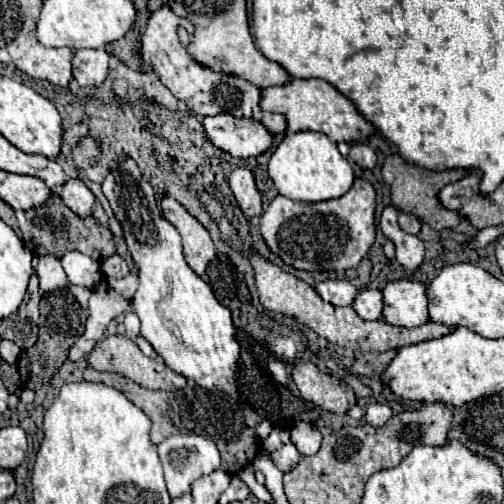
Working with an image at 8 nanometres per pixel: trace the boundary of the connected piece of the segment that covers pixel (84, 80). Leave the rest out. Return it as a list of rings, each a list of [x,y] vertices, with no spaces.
[[[77,49],[73,53],[73,77],[81,87],[97,87],[105,81],[109,53],[105,49]]]

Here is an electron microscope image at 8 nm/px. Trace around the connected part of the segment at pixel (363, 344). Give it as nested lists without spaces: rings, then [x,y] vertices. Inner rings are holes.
[[[257,253],[251,257],[251,265],[255,269],[255,279],[257,279],[257,289],[259,289],[259,299],[261,305],[269,311],[279,311],[285,315],[295,317],[303,325],[311,327],[319,337],[325,337],[327,341],[347,347],[347,349],[359,349],[359,351],[389,351],[389,349],[399,349],[405,345],[415,345],[423,343],[429,339],[443,337],[451,333],[453,329],[449,325],[439,325],[433,321],[427,321],[419,327],[407,329],[407,327],[393,327],[385,321],[363,321],[357,317],[353,307],[335,307],[331,303],[325,303],[313,287],[309,287],[305,281],[285,273],[281,267],[265,261]]]

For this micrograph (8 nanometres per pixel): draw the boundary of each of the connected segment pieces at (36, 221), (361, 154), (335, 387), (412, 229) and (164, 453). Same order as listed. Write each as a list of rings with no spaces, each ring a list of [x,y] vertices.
[[[53,197],[47,205],[29,211],[29,217],[25,217],[25,221],[19,221],[19,231],[21,231],[21,239],[25,243],[25,247],[29,251],[33,251],[35,255],[55,255],[61,257],[65,251],[81,251],[97,261],[109,257],[115,253],[115,243],[109,235],[109,231],[101,225],[97,225],[97,221],[93,217],[77,217],[69,207],[63,205],[63,201],[59,197]]]
[[[357,143],[353,145],[351,149],[351,155],[349,155],[361,169],[373,169],[375,163],[377,163],[377,157],[375,157],[375,151],[363,143]]]
[[[311,361],[295,365],[293,381],[305,401],[315,403],[329,413],[347,413],[357,403],[353,389],[333,383],[331,375],[319,371],[319,367]]]
[[[399,213],[399,227],[405,231],[405,233],[413,233],[413,235],[419,235],[421,231],[421,219],[415,217],[413,213]]]
[[[171,435],[163,443],[159,443],[159,459],[165,469],[165,481],[167,481],[167,491],[171,497],[185,495],[191,489],[191,483],[203,475],[213,473],[221,465],[221,455],[219,449],[215,447],[215,441],[201,437],[201,435]]]

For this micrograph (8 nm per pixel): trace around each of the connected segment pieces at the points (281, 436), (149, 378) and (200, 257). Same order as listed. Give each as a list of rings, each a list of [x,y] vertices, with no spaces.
[[[273,429],[271,435],[267,437],[267,441],[263,443],[263,447],[267,451],[273,451],[273,449],[285,445],[285,443],[289,443],[289,431],[287,429]]]
[[[113,335],[113,337],[105,337],[103,341],[99,341],[95,345],[95,349],[91,351],[91,355],[87,357],[87,363],[89,363],[89,367],[93,367],[97,371],[119,373],[119,375],[123,375],[123,377],[139,383],[145,389],[181,389],[187,383],[187,379],[183,375],[173,373],[163,361],[145,357],[137,349],[137,345],[129,337],[125,337],[125,335]]]
[[[163,195],[161,209],[183,237],[183,253],[187,265],[197,275],[203,275],[209,261],[215,257],[215,245],[209,231],[179,201],[171,199],[171,195]]]

